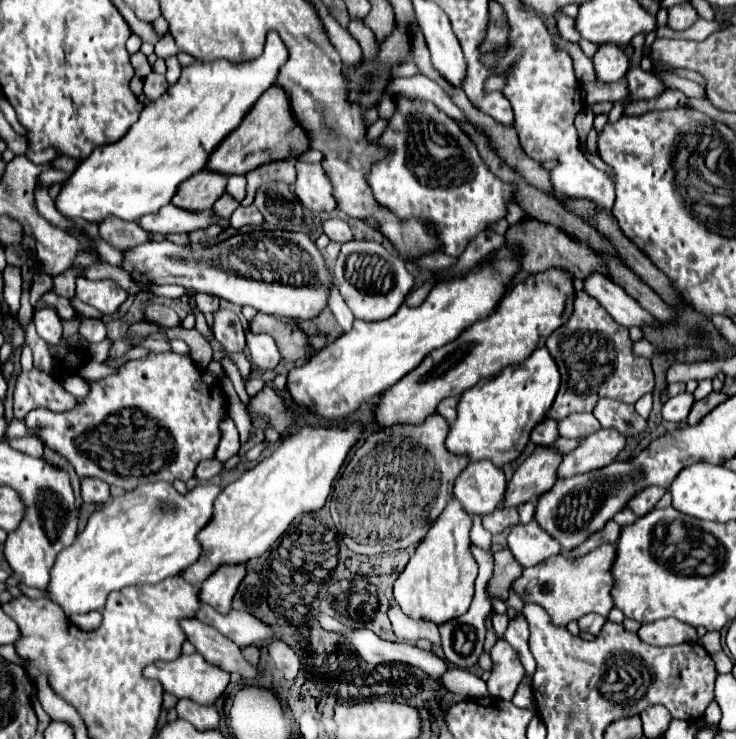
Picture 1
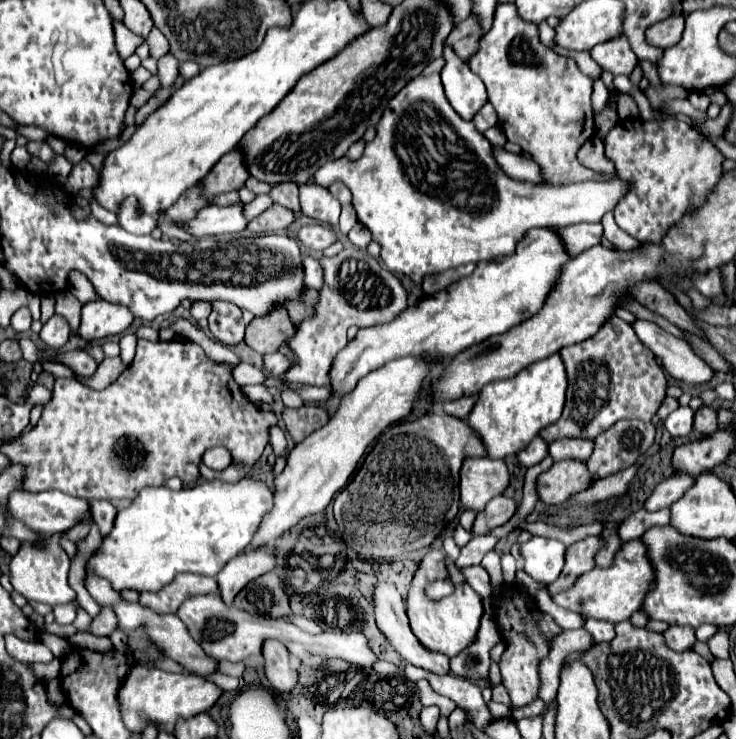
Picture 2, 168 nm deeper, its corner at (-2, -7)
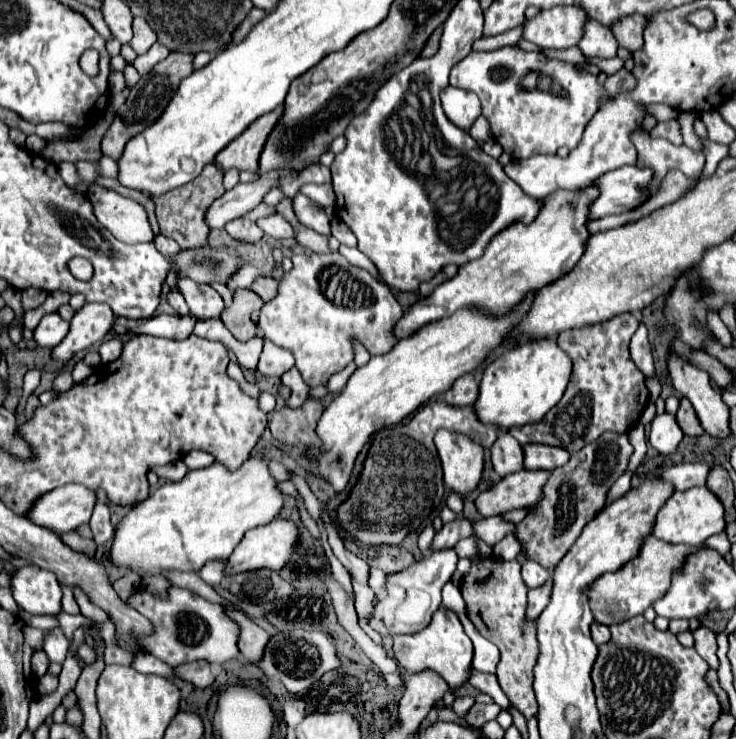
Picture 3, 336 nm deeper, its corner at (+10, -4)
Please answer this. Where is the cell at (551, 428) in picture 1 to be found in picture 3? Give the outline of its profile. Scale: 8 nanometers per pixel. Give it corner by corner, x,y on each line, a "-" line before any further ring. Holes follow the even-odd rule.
500,432
492,446
492,466
498,476
524,470
524,450
510,432

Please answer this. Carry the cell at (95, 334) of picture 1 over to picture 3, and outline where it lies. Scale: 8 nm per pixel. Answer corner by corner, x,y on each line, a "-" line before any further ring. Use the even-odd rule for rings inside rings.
112,338
112,340
104,340
102,344
100,344
100,358
102,358
102,364
108,364
108,362
112,362
112,360
116,360
120,354
122,354
122,344
116,340
116,338

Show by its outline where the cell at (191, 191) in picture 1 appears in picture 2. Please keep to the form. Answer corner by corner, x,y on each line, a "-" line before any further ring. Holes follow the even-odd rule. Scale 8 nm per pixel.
240,149
230,151
216,163
216,167
204,177
204,187
208,187
208,195
212,191
238,191
246,179
250,177
244,153

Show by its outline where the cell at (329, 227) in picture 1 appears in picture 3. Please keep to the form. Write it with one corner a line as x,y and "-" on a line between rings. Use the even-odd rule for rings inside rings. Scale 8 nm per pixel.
272,214
268,218
262,218
258,224
264,230
264,234
268,234
268,236
272,236
276,240
294,238
294,228
280,214

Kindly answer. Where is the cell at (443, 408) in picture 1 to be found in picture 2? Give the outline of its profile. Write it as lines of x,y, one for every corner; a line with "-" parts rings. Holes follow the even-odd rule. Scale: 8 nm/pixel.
468,395
468,397
460,397
460,399
454,399
454,401
448,401
448,403
444,403
444,411
448,415
466,419
470,415
476,399
478,399
478,395

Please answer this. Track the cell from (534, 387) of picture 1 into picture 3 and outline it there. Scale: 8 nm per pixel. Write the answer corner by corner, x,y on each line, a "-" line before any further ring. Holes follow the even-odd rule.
556,338
524,342
512,350
506,350
484,370
474,412
480,422
496,424
500,430
536,424
562,398
570,372
572,362
564,356
564,352
560,352

